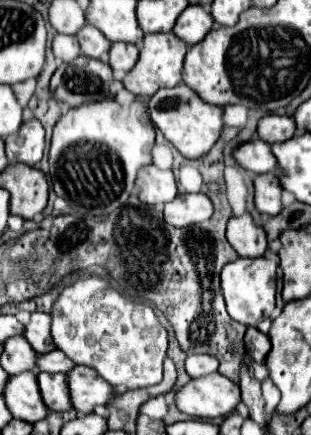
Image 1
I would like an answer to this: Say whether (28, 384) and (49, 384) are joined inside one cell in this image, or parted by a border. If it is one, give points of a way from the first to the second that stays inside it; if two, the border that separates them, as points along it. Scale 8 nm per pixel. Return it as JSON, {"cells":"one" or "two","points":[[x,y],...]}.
{"cells":"two","points":[[37,372],[37,378],[40,386],[40,393],[42,394],[42,399],[44,400],[44,403],[48,406],[48,409],[51,409],[51,412]]}

